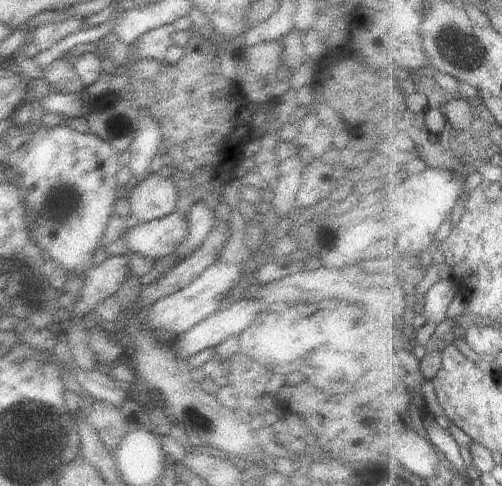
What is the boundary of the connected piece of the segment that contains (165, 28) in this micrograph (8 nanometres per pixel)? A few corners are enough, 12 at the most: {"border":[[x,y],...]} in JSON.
{"border":[[172,24],[135,41],[138,58],[164,61],[173,45]]}

